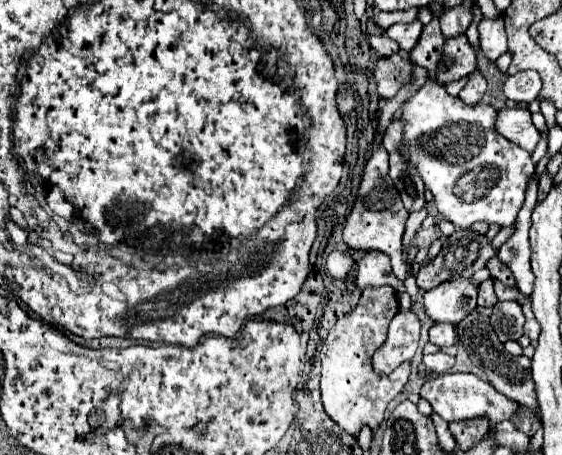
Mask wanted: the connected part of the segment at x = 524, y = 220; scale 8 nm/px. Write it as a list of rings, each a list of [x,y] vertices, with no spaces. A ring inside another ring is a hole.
[[[535,177],[529,183],[529,195],[517,215],[515,233],[501,245],[497,257],[513,271],[517,289],[523,295],[531,295],[533,291],[533,271],[531,271],[531,247],[529,247],[529,227],[531,227],[531,211],[537,203],[537,181]]]

